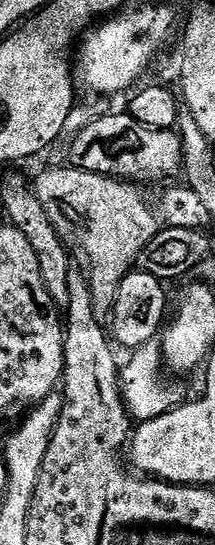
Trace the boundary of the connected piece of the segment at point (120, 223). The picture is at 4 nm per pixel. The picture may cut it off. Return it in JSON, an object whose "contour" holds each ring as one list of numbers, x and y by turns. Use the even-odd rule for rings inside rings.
{"contour":[[74,168,44,169,44,174,36,182,33,189,36,196,41,200,45,212,53,220,58,219,59,206,80,226,75,238,87,257,86,276,89,288,93,292,93,312,97,320,106,323,114,315,117,292,128,274,136,269,141,252,157,236,161,229,160,219,156,211,147,203,147,198,135,187,136,183,121,178,111,178,108,174,94,174]]}

